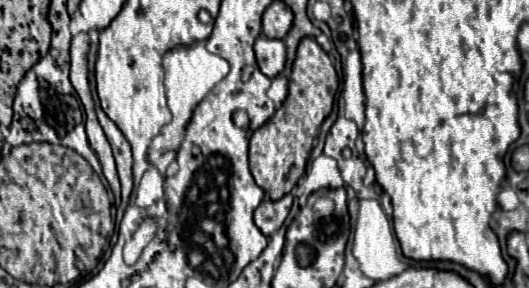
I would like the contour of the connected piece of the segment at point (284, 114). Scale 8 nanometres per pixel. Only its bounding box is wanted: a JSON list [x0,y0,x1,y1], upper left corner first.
[250,38,338,200]

